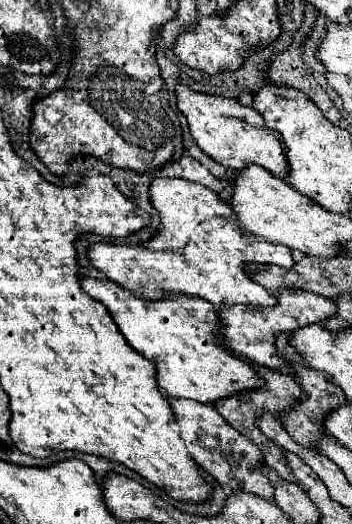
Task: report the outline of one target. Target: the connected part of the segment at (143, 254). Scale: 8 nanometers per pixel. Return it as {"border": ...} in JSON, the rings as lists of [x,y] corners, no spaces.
{"border":[[[158,179],[154,185],[150,185],[150,199],[154,209],[160,213],[160,229],[154,239],[150,239],[144,245],[132,247],[132,245],[110,245],[110,243],[96,243],[88,257],[92,265],[102,271],[108,279],[118,283],[120,287],[128,289],[134,297],[148,299],[148,301],[162,301],[168,293],[188,295],[188,297],[200,297],[204,301],[210,301],[216,309],[220,307],[232,307],[232,305],[252,305],[252,307],[274,307],[278,305],[278,299],[274,293],[264,289],[262,285],[254,283],[244,267],[250,263],[260,265],[278,265],[284,269],[294,267],[292,251],[282,243],[270,243],[260,241],[248,233],[242,231],[234,211],[228,203],[224,203],[214,191],[206,189],[204,185],[198,185],[194,181],[182,181],[182,179]]]}

